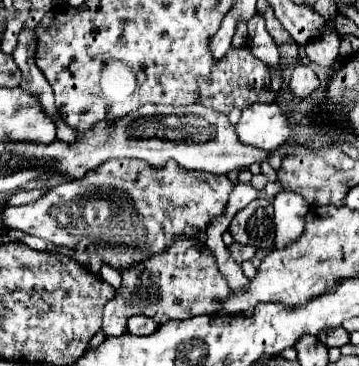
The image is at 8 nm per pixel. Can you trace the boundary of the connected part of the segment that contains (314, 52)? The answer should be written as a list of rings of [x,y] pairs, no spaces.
[[[327,23],[323,35],[309,43],[305,47],[305,53],[311,61],[315,61],[319,67],[329,69],[335,65],[335,61],[339,59],[339,35],[333,31],[333,27]]]

